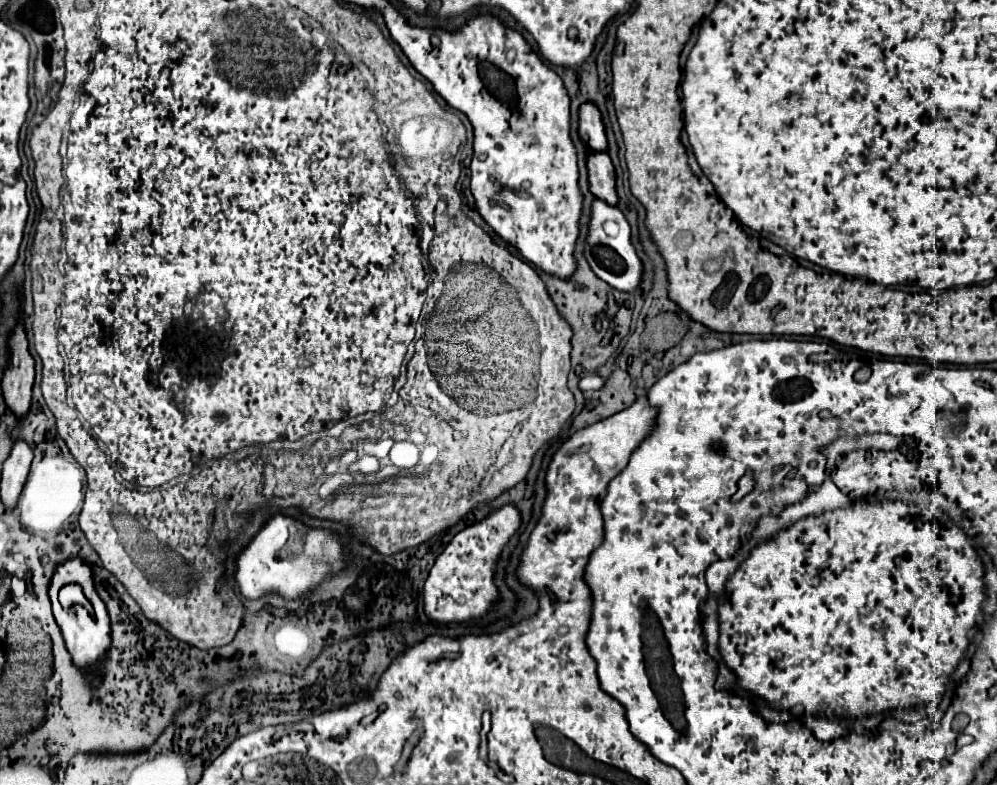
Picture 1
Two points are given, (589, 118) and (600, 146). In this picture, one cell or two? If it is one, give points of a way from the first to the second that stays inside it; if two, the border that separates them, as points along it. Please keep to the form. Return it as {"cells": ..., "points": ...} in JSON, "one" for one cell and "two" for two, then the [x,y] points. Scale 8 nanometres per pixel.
{"cells":"one","points":[[593,132]]}

